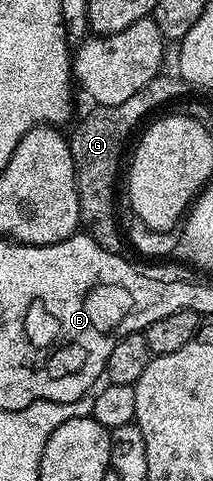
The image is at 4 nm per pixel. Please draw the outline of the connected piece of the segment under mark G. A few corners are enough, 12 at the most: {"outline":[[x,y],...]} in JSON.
{"outline":[[166,74],[69,132],[80,227],[121,252],[114,182],[126,138],[188,91]]}

